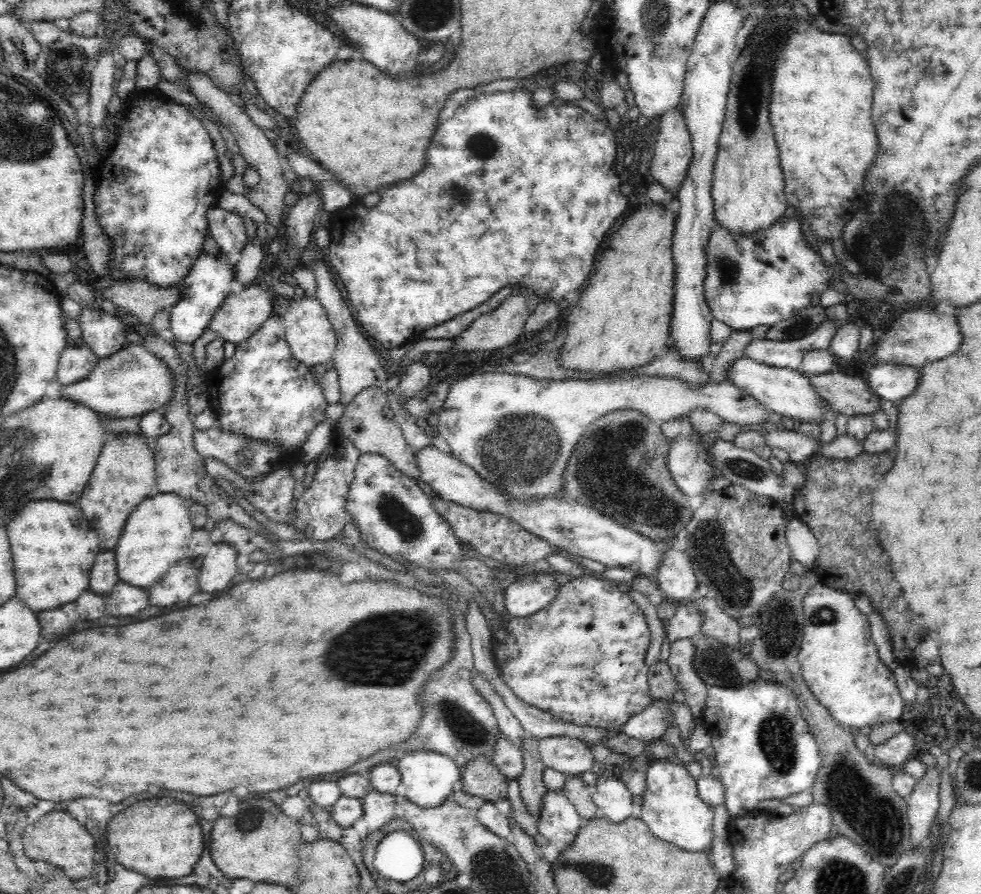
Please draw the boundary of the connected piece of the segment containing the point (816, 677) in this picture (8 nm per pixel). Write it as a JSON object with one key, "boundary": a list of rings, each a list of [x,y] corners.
{"boundary":[[[817,581],[803,601],[805,625],[797,654],[801,675],[814,696],[840,725],[868,728],[900,720],[902,702],[894,675],[879,662],[868,617],[857,608],[856,599]]]}

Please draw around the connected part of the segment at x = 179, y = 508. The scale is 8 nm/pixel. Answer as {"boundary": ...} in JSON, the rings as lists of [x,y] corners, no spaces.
{"boundary":[[[159,492],[142,501],[140,508],[127,519],[116,545],[116,570],[120,581],[128,582],[132,586],[152,586],[170,566],[187,556],[192,535],[196,529],[190,520],[188,509],[189,504],[174,493]]]}

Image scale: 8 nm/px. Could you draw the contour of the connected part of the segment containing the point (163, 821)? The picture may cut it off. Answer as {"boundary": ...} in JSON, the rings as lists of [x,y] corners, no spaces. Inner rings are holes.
{"boundary":[[[154,798],[152,802],[130,806],[110,820],[106,828],[108,846],[114,852],[118,864],[136,870],[148,878],[186,876],[192,872],[194,862],[204,852],[204,838],[200,826],[196,824],[196,814],[190,808],[182,808],[184,804],[174,798]]]}

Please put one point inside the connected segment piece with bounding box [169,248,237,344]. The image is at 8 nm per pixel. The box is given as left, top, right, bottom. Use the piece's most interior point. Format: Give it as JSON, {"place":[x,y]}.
{"place":[207,282]}

